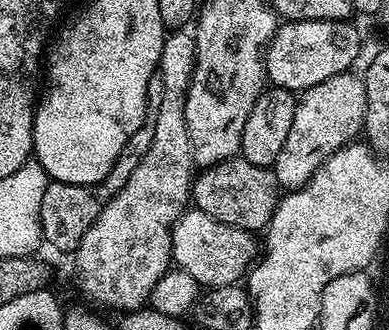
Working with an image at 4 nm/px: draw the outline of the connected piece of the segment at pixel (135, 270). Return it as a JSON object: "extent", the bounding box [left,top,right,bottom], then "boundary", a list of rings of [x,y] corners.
{"extent":[78,28,196,311],"boundary":[[[189,28],[167,32],[160,55],[157,76],[164,79],[164,96],[160,99],[160,111],[153,114],[154,142],[140,159],[136,171],[124,183],[124,187],[103,205],[100,215],[88,227],[84,239],[78,244],[78,281],[82,289],[94,301],[110,309],[133,311],[149,302],[150,293],[160,283],[162,276],[172,267],[173,227],[192,201],[192,178],[196,166],[192,159],[192,139],[188,139],[186,122],[186,92],[190,77],[194,74],[195,34]]]}

